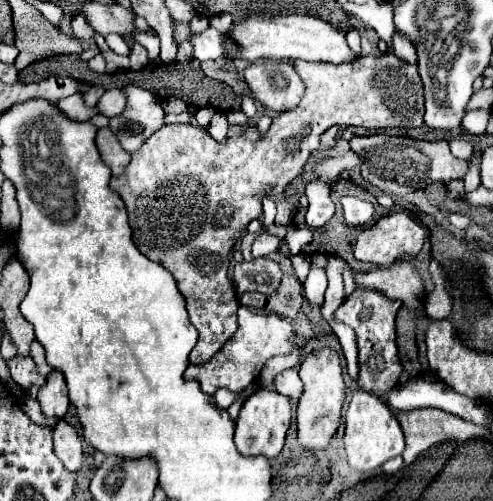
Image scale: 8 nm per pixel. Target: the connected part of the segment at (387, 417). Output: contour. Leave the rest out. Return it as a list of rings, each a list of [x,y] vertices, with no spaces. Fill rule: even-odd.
[[[358,390],[346,410],[346,432],[344,432],[344,446],[346,446],[346,456],[348,464],[358,470],[374,470],[382,466],[386,460],[400,456],[404,452],[404,434],[398,424],[398,420],[392,416],[388,406],[374,394]]]

